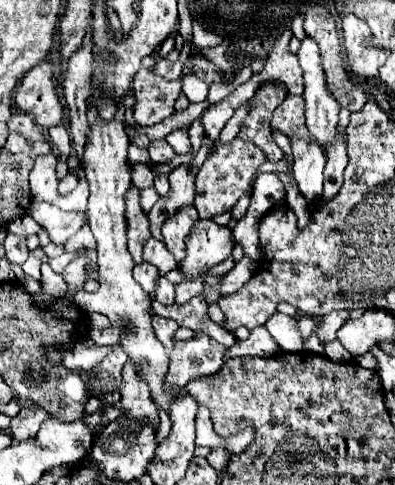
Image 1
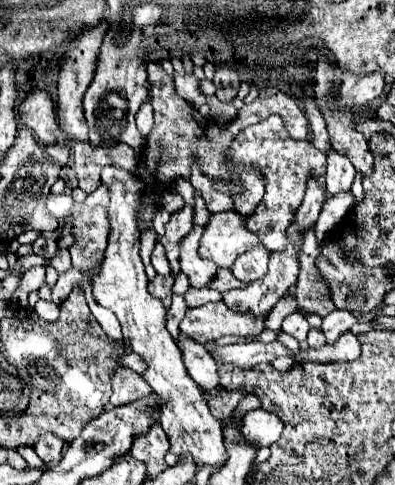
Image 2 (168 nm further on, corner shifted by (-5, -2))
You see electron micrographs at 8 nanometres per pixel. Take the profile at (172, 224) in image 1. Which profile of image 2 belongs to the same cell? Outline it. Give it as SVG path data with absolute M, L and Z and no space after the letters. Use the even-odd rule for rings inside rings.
M197 228L195 232L187 234L187 238L181 242L181 272L189 278L191 288L205 288L213 282L217 276L217 264L211 260L205 260L199 256L199 240L201 240L203 230Z

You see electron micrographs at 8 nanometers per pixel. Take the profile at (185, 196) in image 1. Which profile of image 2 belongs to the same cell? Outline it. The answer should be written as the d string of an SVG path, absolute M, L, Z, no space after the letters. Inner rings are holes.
M185 206L179 214L173 214L171 222L167 224L165 234L159 238L159 242L165 246L173 274L179 274L179 242L191 230L193 230L193 210Z

